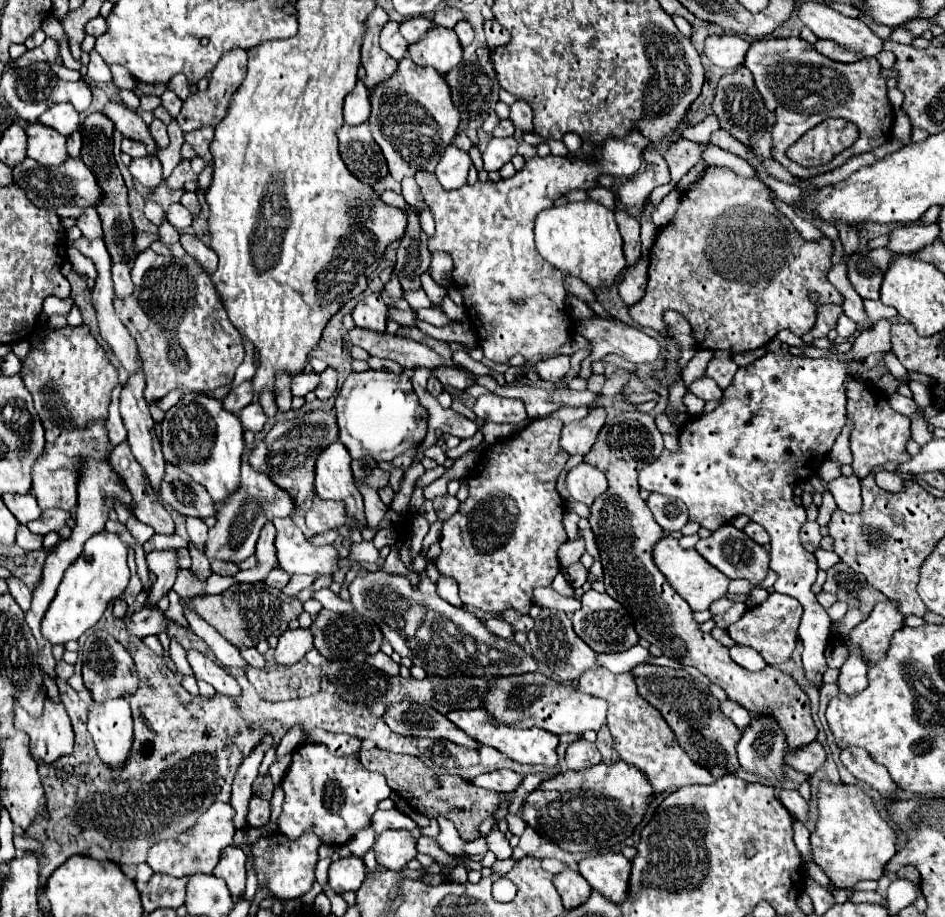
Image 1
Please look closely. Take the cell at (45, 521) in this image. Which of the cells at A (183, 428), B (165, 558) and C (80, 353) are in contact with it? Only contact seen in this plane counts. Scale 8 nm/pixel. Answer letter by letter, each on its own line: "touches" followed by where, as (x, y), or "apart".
A: apart
B: apart
C: touches (58, 509)

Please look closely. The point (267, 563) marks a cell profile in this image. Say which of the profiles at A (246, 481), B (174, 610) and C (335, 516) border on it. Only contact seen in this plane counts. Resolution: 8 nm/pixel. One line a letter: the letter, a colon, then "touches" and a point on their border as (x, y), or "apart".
A: touches (259, 535)
B: apart
C: apart

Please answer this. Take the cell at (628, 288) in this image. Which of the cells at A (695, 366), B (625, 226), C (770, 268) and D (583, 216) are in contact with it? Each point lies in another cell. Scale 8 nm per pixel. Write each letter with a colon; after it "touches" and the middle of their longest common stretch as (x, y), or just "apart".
A: apart
B: touches (635, 263)
C: touches (646, 284)
D: touches (620, 275)

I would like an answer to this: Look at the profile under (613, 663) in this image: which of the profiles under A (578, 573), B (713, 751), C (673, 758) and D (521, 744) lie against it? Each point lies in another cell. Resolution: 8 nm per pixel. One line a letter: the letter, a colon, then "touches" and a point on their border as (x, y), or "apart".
A: apart
B: touches (641, 663)
C: touches (611, 671)
D: apart

